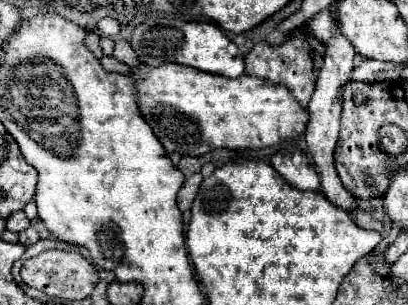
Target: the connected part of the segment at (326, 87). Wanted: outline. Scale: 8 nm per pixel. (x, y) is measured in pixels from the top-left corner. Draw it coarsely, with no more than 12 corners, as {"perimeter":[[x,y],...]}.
{"perimeter":[[340,30],[324,44],[324,64],[308,104],[304,134],[322,194],[358,208],[334,168],[342,86],[354,46]]}

